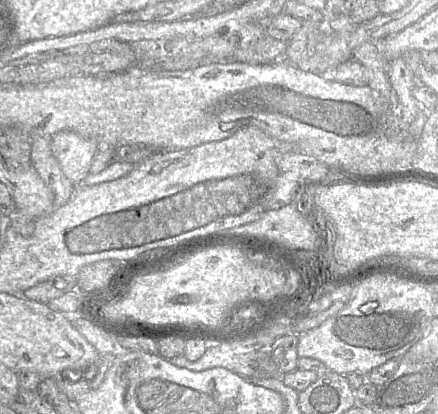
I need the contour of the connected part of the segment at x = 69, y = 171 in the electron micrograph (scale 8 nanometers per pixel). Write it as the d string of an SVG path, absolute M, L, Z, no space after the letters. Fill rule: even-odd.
M60 131L52 135L51 149L64 175L77 185L90 174L99 144L72 131Z

